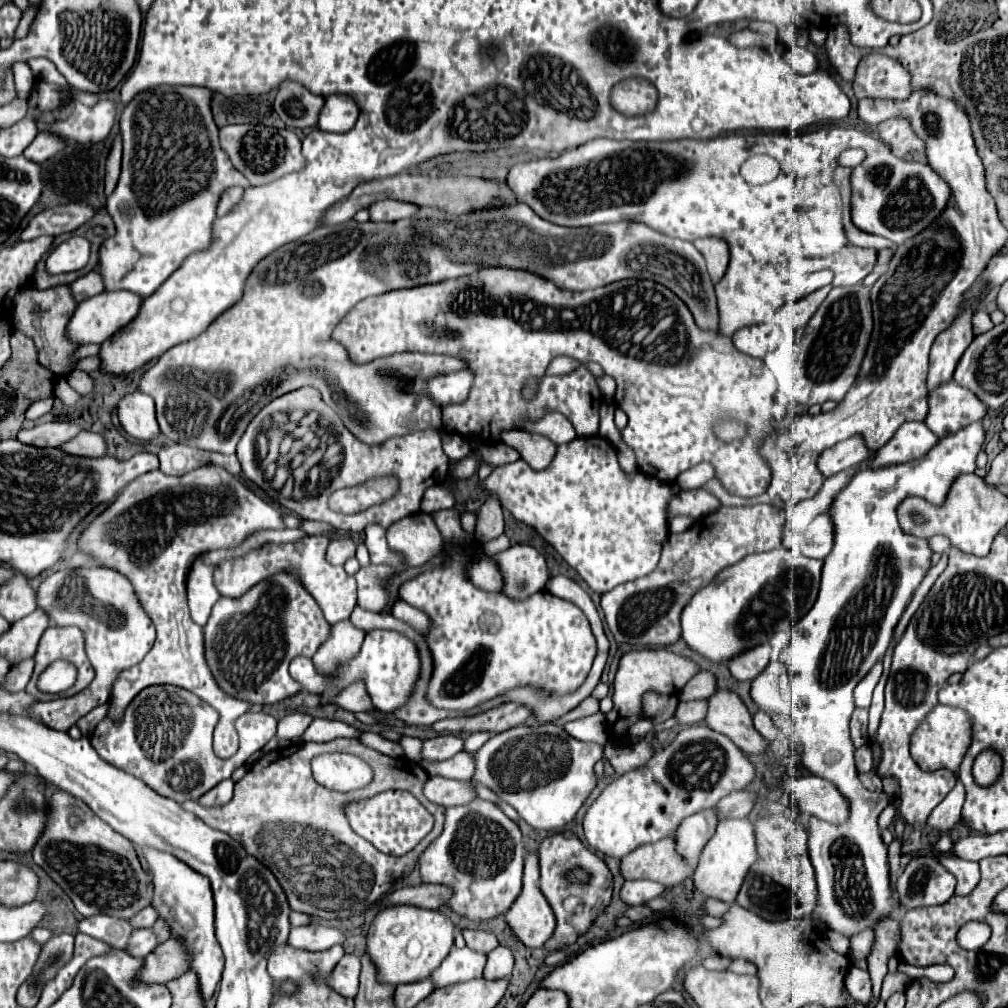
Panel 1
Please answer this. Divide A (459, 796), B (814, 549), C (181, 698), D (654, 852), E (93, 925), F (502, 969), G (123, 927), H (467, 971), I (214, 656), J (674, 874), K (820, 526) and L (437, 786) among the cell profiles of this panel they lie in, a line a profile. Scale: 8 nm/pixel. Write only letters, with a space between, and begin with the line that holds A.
A L
B K
C
D J
E G
F
H
I

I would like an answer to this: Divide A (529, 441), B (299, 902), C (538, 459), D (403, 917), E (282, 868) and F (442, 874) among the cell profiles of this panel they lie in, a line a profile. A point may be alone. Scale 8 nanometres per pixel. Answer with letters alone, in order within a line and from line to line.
A C
B E
D
F

